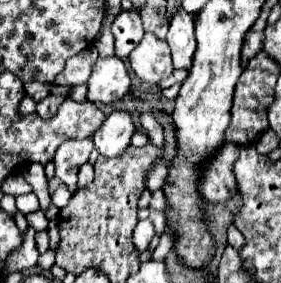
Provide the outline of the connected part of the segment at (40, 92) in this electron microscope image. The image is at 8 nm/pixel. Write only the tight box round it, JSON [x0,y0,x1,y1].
[24,81,49,103]

